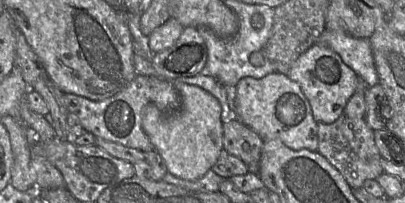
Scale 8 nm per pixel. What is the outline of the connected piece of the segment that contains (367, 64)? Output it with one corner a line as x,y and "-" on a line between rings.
325,30
317,42
337,53
366,87
379,84
368,39
355,38
339,30

